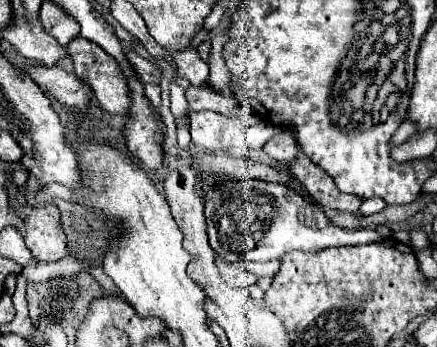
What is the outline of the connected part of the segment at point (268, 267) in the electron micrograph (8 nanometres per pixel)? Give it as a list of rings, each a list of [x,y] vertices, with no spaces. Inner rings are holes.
[[[248,262],[246,264],[248,270],[254,270],[254,274],[258,278],[266,278],[266,276],[274,276],[278,272],[278,262],[262,262],[262,264],[254,264],[254,262]]]

